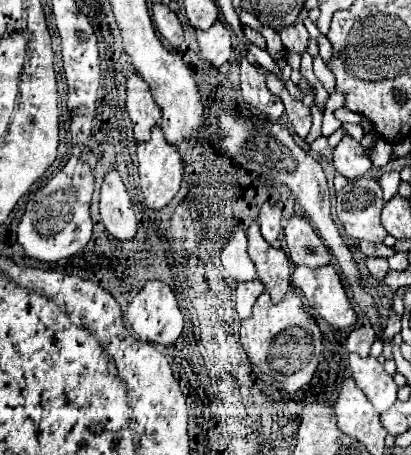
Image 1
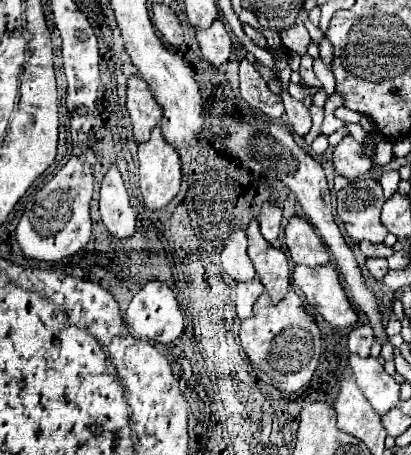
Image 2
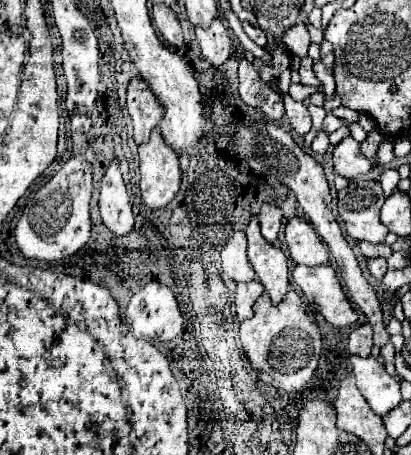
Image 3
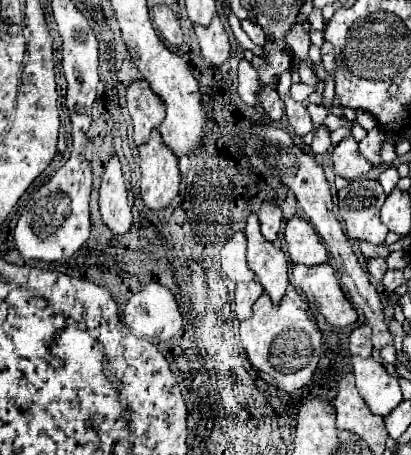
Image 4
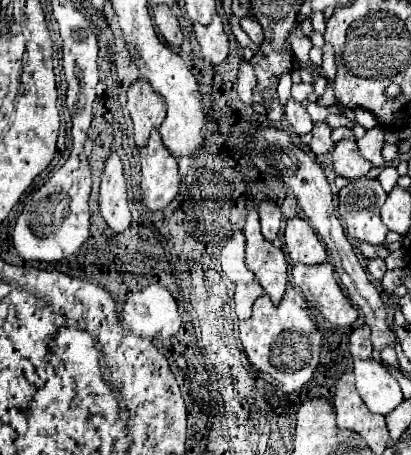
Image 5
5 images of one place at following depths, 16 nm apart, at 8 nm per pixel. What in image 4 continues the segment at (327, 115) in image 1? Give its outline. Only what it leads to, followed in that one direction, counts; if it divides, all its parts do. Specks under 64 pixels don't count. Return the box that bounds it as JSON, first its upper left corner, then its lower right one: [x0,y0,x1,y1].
[323,114,354,132]

